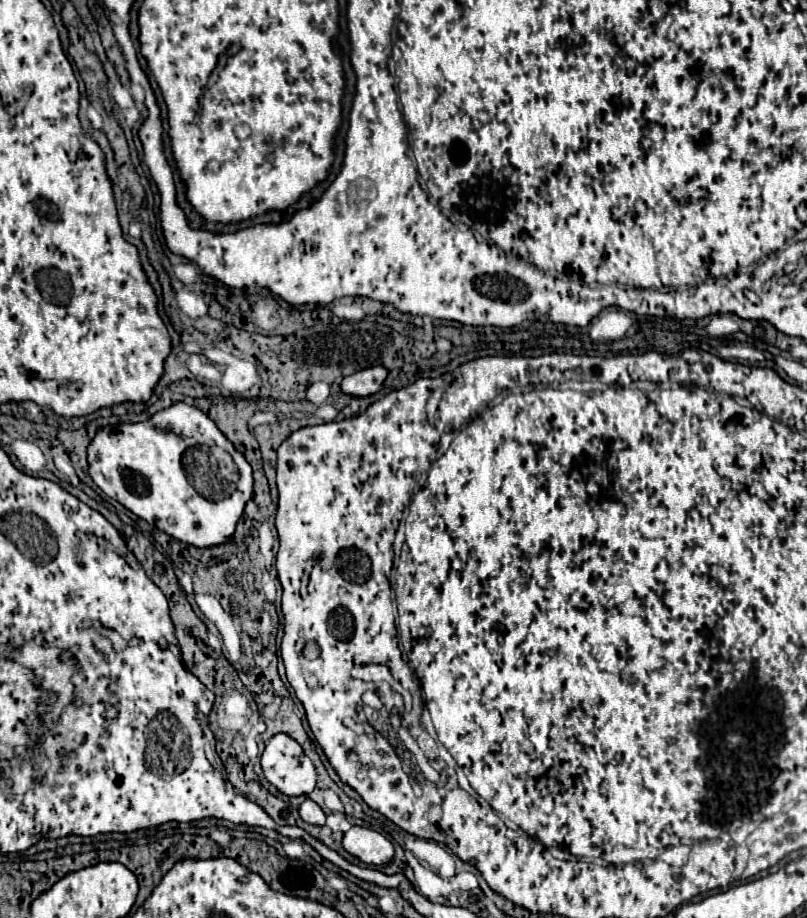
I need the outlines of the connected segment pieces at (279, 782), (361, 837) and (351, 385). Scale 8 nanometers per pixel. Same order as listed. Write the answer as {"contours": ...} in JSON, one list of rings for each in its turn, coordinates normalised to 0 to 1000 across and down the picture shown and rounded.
{"contours":[[[[342,800],[325,821],[330,850],[354,867],[382,867],[392,858],[392,837],[357,800]]],[[[436,900],[426,908],[424,922],[431,930],[446,935],[451,941],[458,943],[481,943],[488,937],[486,917],[458,902]]],[[[476,399],[446,403],[446,405],[441,405],[436,410],[429,410],[424,414],[424,427],[434,429],[434,431],[441,431],[441,434],[461,431],[473,423],[478,410],[481,410],[481,403]]]]}

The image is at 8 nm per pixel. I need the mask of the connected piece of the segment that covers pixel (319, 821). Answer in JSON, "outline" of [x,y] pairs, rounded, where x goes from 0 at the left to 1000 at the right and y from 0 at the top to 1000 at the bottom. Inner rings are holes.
{"outline":[[[377,871],[377,876],[372,878],[372,891],[382,898],[389,898],[389,900],[401,900],[404,898],[404,887],[387,871]]]}

